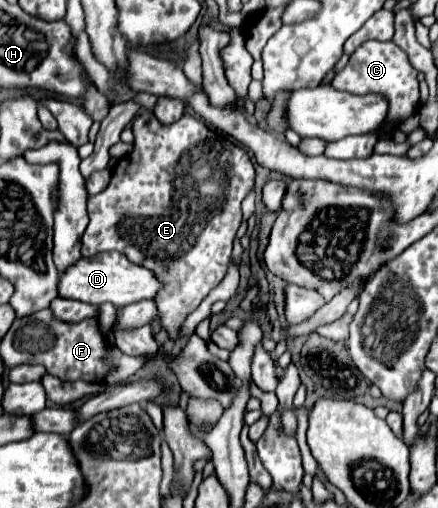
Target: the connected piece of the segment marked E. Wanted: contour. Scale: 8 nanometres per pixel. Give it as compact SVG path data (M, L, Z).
M142 111L136 115L136 119L132 121L132 133L134 133L134 151L126 157L122 157L118 161L118 165L112 169L112 181L110 185L98 193L98 195L92 195L88 197L88 217L90 217L90 223L82 235L82 247L80 247L80 253L82 257L94 257L96 253L102 253L102 251L120 251L124 253L132 263L136 265L142 265L150 271L156 271L156 277L158 281L162 281L162 289L158 291L158 297L154 297L156 301L156 307L158 307L158 313L162 317L162 327L164 331L168 333L170 339L176 339L180 335L180 329L182 329L182 323L184 319L202 303L202 299L222 281L222 277L226 275L228 271L228 263L230 263L230 253L232 253L232 241L236 237L236 231L242 223L242 211L240 211L240 203L244 201L244 197L250 193L250 189L254 187L254 165L250 161L250 157L246 155L244 149L240 149L238 145L230 143L228 139L216 135L214 131L210 131L200 119L192 117L190 113L184 113L184 117L172 125L162 125L152 111Z

